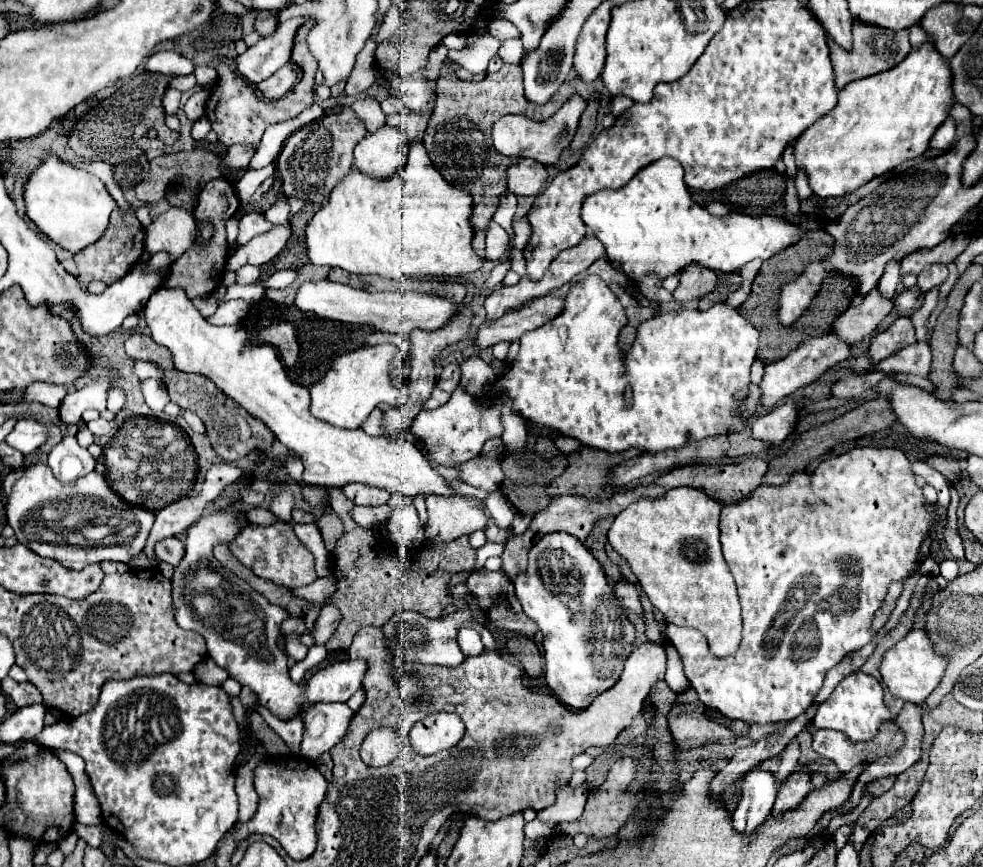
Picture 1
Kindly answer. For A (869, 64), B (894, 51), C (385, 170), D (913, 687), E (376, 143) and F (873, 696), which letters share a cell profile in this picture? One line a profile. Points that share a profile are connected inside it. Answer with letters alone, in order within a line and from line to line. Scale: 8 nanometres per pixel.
A B
C E
D
F

